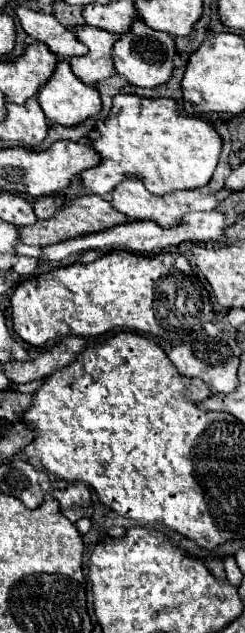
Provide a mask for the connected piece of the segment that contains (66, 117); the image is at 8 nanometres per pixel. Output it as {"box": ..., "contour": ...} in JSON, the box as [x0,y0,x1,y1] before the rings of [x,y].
{"box":[38,58,102,126],"contour":[[[64,58],[58,60],[58,68],[54,70],[54,76],[38,92],[38,102],[40,102],[40,108],[44,110],[46,118],[60,126],[78,126],[84,120],[96,116],[98,110],[102,110],[102,100],[100,100],[98,90],[92,86],[86,86],[82,80],[78,80],[74,76],[74,72],[70,70],[68,60],[64,60]]]}

